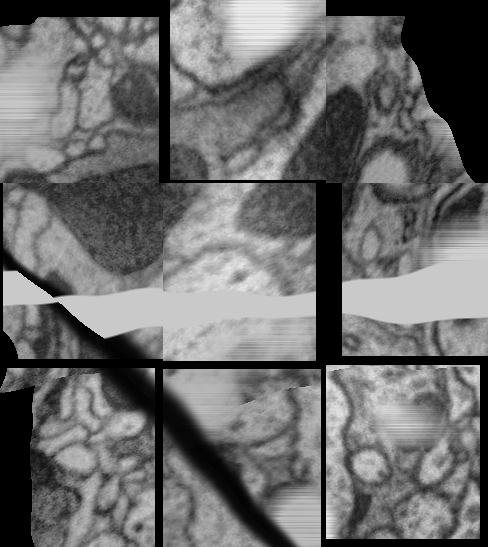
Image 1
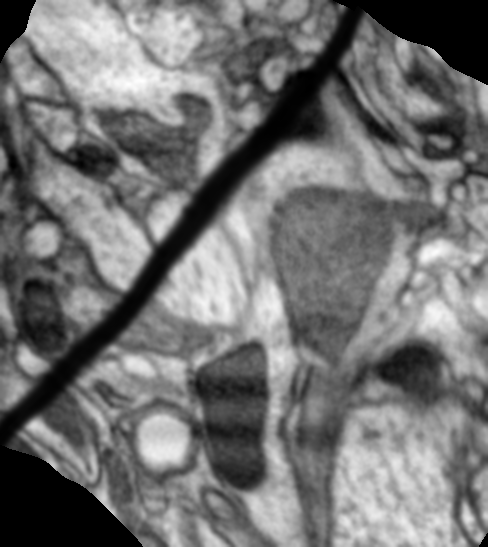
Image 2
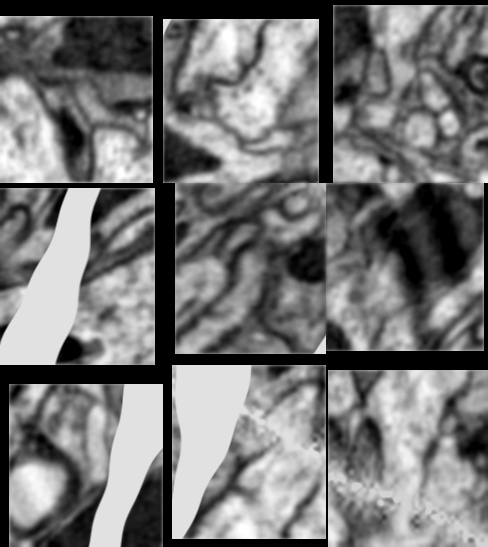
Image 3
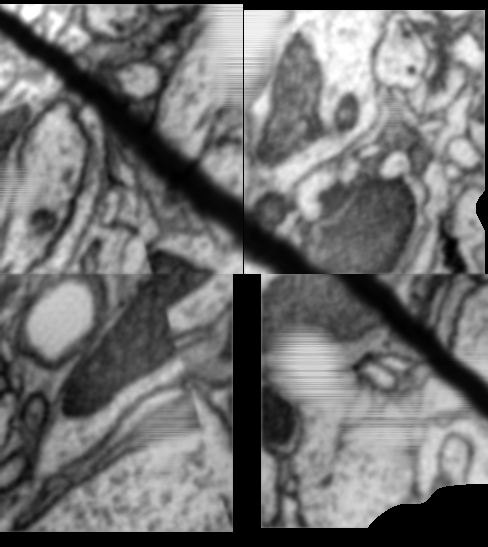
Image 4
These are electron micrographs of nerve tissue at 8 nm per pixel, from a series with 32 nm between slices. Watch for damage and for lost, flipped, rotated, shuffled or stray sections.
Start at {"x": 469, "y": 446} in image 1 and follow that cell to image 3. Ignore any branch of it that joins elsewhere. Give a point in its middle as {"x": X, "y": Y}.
{"x": 295, "y": 206}

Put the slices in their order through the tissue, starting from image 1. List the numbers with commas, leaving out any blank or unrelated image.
1, 2, 4, 3

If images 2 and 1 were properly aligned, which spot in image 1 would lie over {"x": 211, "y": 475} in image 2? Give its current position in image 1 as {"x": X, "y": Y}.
{"x": 371, "y": 120}

